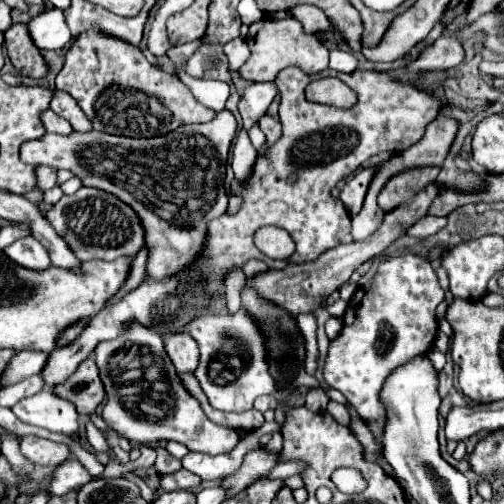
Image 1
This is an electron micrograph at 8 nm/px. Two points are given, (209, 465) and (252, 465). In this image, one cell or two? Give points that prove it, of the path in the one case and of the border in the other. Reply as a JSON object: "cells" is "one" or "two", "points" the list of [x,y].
{"cells":"two","points":[[222,483],[222,479],[228,478],[239,470],[242,459],[245,459],[245,456],[250,451],[261,448]]}

